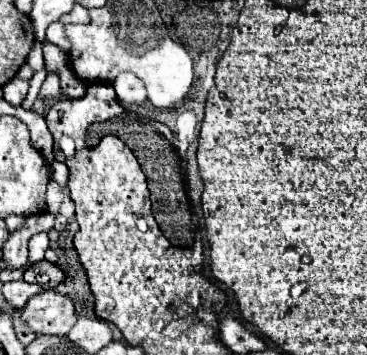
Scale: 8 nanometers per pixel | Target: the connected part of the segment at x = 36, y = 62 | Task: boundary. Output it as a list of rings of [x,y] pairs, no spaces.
[[[34,42],[34,46],[32,46],[32,50],[30,50],[30,54],[28,54],[28,60],[26,60],[26,62],[30,64],[30,68],[32,68],[34,72],[44,70],[44,60],[42,60],[42,44],[40,44],[40,42]]]

